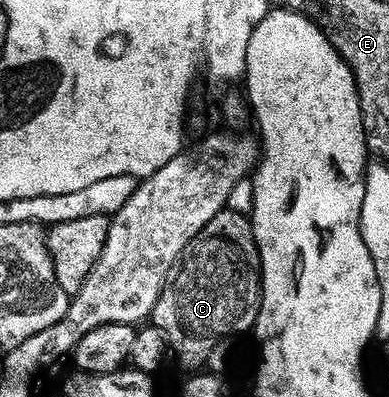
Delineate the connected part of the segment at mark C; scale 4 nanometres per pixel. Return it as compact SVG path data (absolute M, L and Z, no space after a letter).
M228 207L219 210L215 219L199 231L194 241L189 242L167 275L159 299L151 314L151 324L159 327L167 339L172 356L185 371L197 371L208 362L211 351L219 342L236 338L236 333L245 333L257 324L257 312L261 306L261 256L257 241L253 238L253 223L246 214L237 213Z

